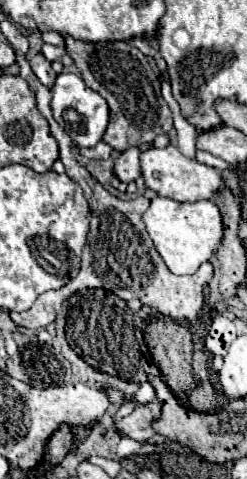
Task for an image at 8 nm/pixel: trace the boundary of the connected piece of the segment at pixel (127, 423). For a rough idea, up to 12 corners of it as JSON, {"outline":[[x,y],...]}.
{"outline":[[159,401],[137,405],[115,423],[113,431],[135,441],[149,441],[153,421],[161,417]]}

